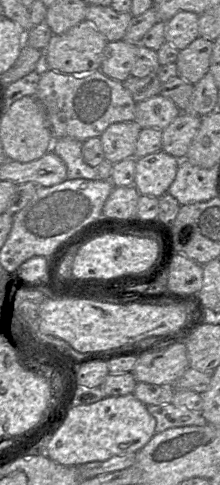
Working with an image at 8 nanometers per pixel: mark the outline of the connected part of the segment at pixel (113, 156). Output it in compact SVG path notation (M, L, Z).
M135 121L118 122L108 126L99 137L105 160L115 164L125 159L134 158L141 129Z

